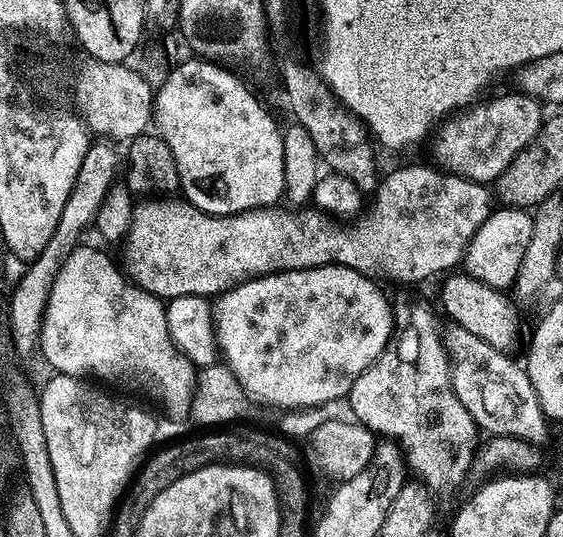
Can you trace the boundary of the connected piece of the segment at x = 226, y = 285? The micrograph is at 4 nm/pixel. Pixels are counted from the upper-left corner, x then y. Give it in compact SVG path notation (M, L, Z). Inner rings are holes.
M412 164L409 168L396 168L393 170L392 173L389 174L388 177L381 179L379 183L377 183L374 191L371 193L372 201L370 199L367 201L366 207L353 219L351 222L353 224L339 224L341 222L339 219L333 218L327 211L324 210L317 210L315 207L308 206L305 207L303 210L293 210L291 207L288 206L273 206L271 208L254 208L251 212L239 212L238 214L234 214L233 216L211 216L210 214L206 214L202 210L198 210L193 204L188 203L187 200L183 198L177 198L177 200L168 200L172 198L144 198L144 200L135 205L134 211L132 213L132 224L128 228L127 235L124 236L122 240L122 245L124 245L124 264L123 267L126 269L127 275L130 277L132 283L139 286L139 288L144 288L148 292L152 292L154 295L159 296L161 298L171 298L174 296L202 296L205 298L216 298L219 297L221 294L230 291L232 288L237 288L239 284L244 283L245 280L254 280L257 276L269 276L271 272L289 272L290 270L302 270L303 268L317 268L318 266L326 266L327 264L341 264L342 266L346 266L347 268L353 268L354 270L358 270L359 272L363 272L365 274L377 274L376 272L381 272L384 276L389 276L392 280L401 280L404 284L416 284L419 280L424 280L427 276L432 276L435 272L444 272L447 273L449 270L447 268L452 268L461 263L464 259L464 249L467 248L468 242L470 238L474 236L476 231L478 230L478 226L482 226L482 222L486 222L486 218L488 217L488 213L490 211L490 205L488 205L488 196L490 200L490 192L485 185L477 184L474 180L465 180L462 176L453 176L450 172L445 172L441 170L439 167L431 166L432 168L427 168L424 164Z

